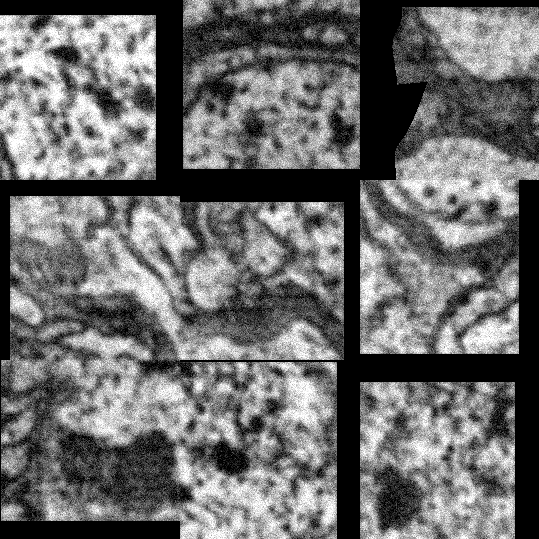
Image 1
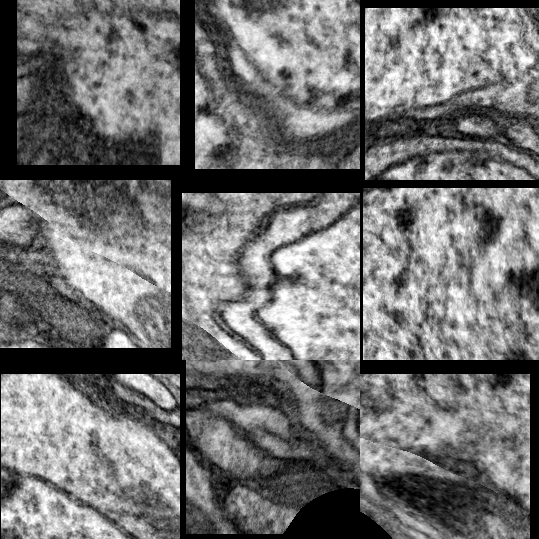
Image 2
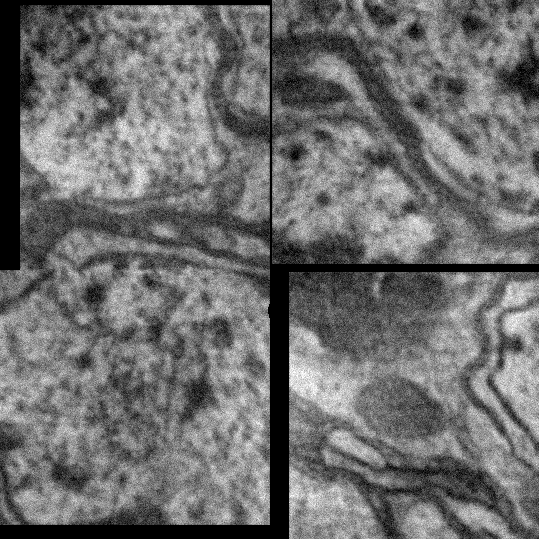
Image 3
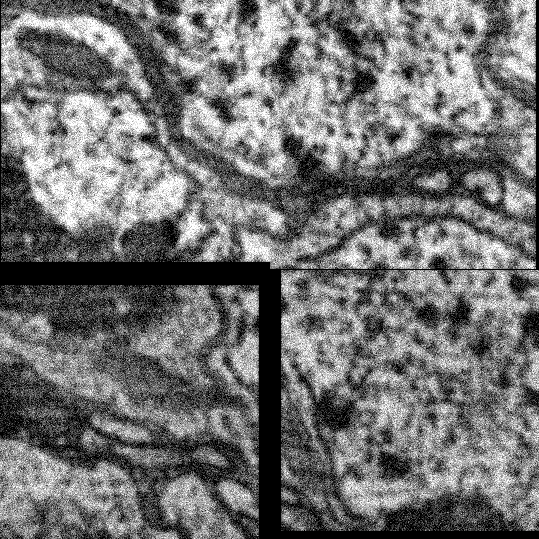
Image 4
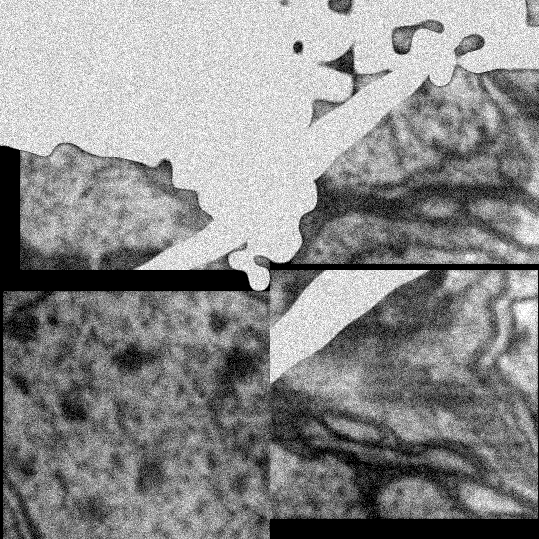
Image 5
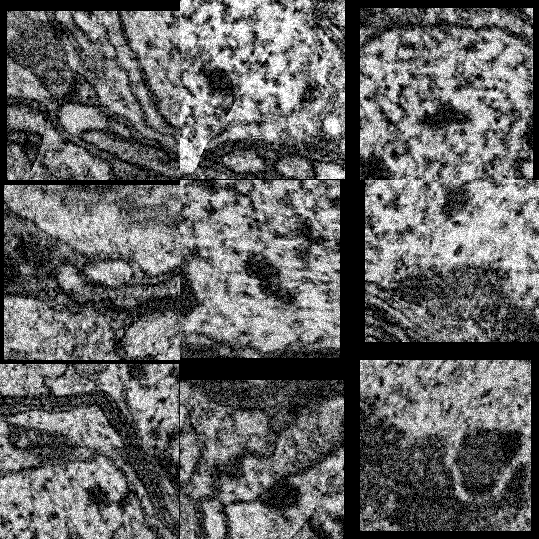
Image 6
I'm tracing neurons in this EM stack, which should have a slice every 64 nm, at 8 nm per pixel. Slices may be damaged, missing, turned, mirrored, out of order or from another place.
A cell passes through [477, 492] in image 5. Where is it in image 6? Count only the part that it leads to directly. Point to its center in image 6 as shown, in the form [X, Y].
[77, 119]

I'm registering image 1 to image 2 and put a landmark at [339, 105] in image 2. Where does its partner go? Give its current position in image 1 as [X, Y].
[487, 214]

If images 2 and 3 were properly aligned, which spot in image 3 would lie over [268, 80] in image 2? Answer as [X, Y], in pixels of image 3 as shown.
[464, 186]

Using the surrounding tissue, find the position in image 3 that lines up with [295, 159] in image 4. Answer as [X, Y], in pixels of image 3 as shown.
[30, 185]

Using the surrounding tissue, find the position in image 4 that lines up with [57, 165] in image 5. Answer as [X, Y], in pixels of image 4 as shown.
[87, 143]

